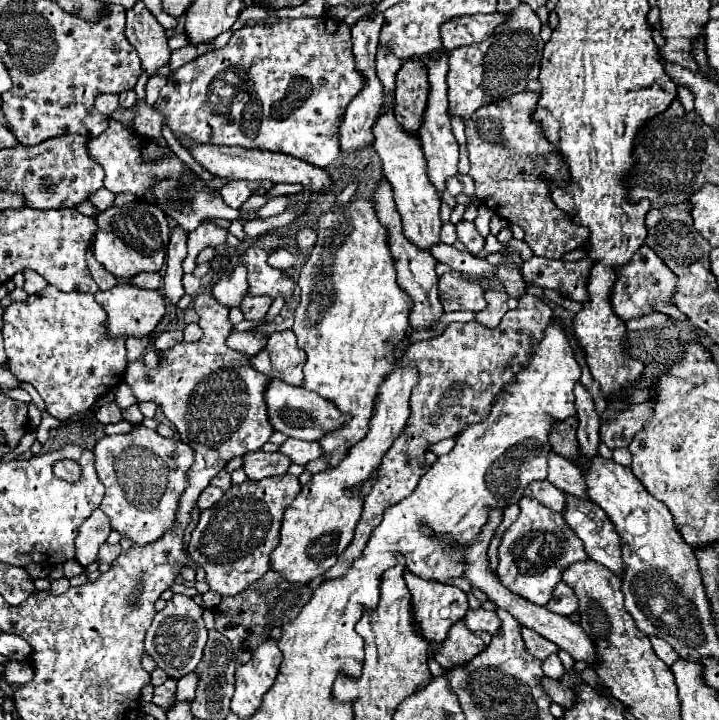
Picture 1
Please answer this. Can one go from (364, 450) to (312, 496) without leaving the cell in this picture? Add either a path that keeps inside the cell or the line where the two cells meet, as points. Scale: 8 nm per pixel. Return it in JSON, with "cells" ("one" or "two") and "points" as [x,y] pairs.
{"cells":"one","points":[[340,479]]}

